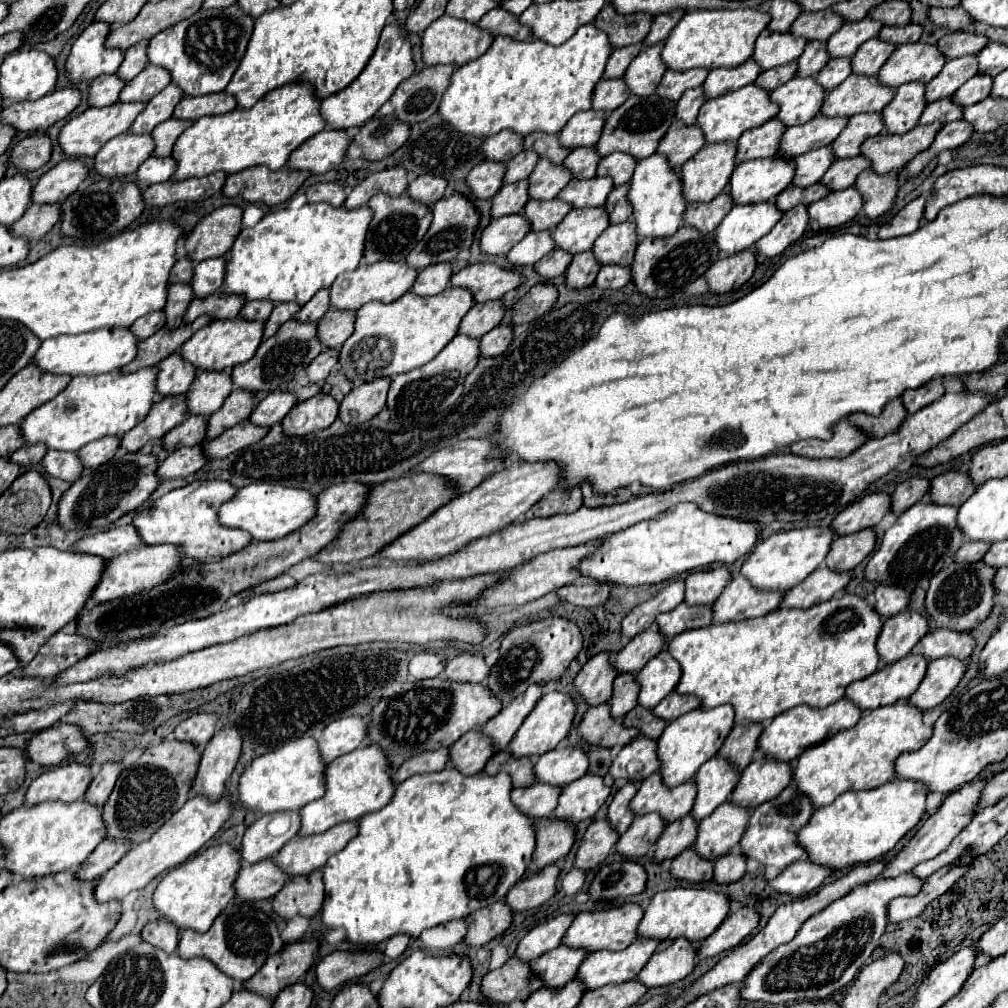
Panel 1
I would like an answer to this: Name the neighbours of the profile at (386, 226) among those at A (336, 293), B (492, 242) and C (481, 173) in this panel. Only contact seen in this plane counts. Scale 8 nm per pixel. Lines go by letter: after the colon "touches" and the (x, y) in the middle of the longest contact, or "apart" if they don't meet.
A: touches (383, 259)
B: apart
C: apart

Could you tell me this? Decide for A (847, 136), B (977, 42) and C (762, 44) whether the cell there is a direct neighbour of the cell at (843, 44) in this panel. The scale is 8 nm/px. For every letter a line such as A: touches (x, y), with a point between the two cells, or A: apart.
A: apart
B: apart
C: apart

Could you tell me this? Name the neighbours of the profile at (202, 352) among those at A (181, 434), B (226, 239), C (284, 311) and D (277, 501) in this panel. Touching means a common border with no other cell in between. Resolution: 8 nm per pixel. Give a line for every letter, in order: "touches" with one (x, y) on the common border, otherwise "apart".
A: apart
B: apart
C: touches (263, 329)
D: apart

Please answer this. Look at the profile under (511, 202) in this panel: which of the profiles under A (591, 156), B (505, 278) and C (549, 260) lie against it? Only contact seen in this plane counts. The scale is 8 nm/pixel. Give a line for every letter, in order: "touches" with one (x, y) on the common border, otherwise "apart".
A: apart
B: apart
C: apart

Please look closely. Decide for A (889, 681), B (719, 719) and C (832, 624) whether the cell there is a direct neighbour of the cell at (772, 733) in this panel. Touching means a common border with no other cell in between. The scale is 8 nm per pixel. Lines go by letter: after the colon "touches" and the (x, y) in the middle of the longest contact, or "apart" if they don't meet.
A: touches (854, 703)
B: apart
C: touches (804, 704)

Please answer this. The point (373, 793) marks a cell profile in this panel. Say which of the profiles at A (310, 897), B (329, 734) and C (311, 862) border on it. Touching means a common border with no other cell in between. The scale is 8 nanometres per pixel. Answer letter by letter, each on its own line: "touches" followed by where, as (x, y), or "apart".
A: apart
B: touches (347, 752)
C: touches (329, 828)

